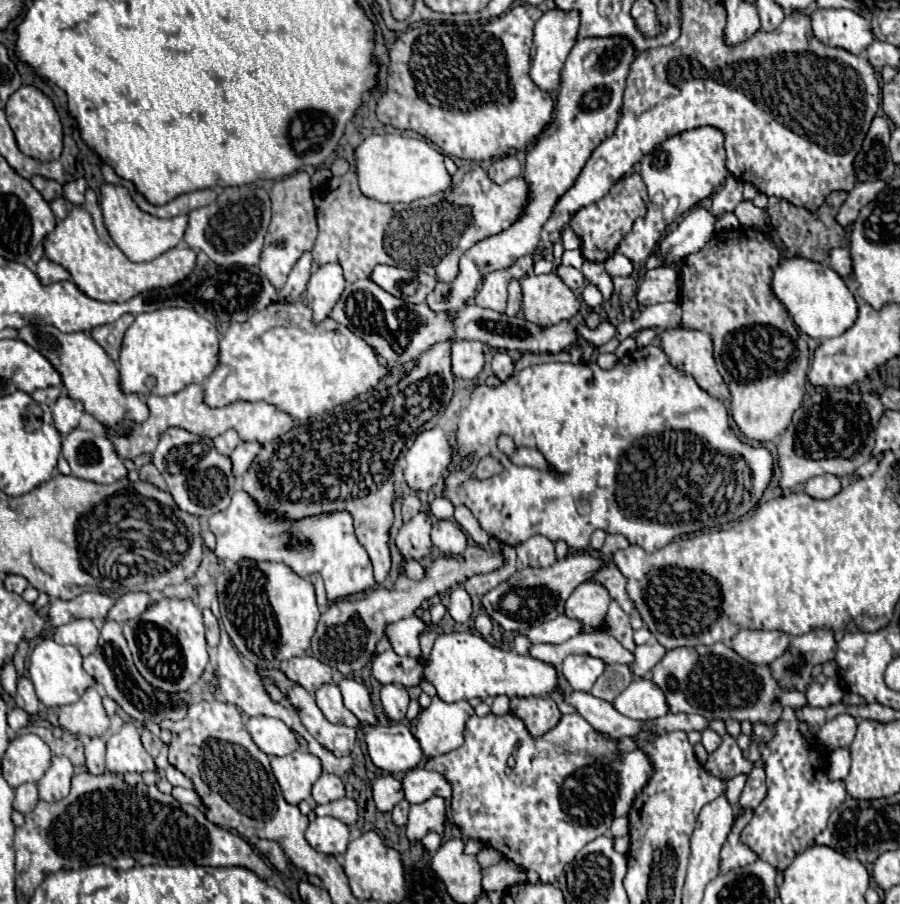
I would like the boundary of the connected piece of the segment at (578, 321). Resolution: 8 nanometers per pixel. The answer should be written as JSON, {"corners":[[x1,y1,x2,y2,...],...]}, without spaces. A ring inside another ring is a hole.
{"corners":[[580,313,573,317,572,323,575,325,577,334,588,343,600,347,608,343,616,335,616,327,610,321,602,321,602,325,595,330,588,329]]}

